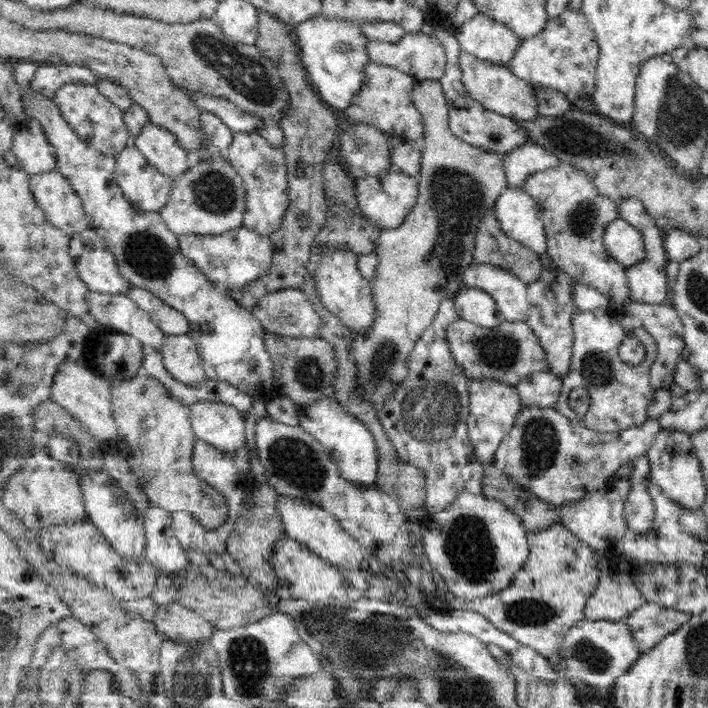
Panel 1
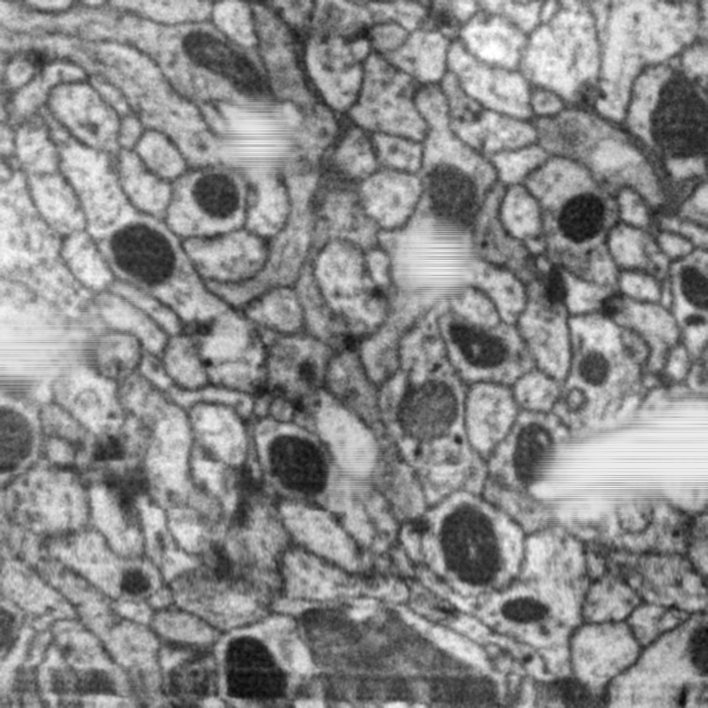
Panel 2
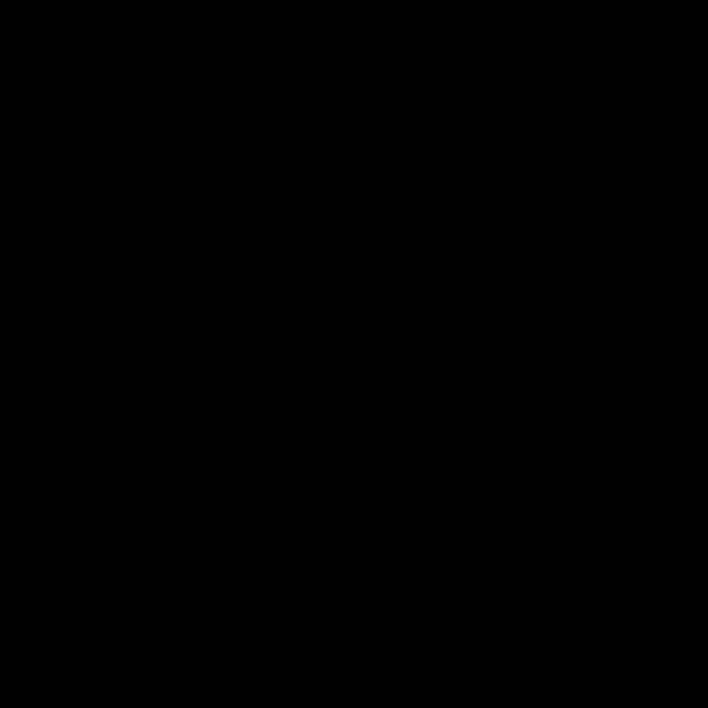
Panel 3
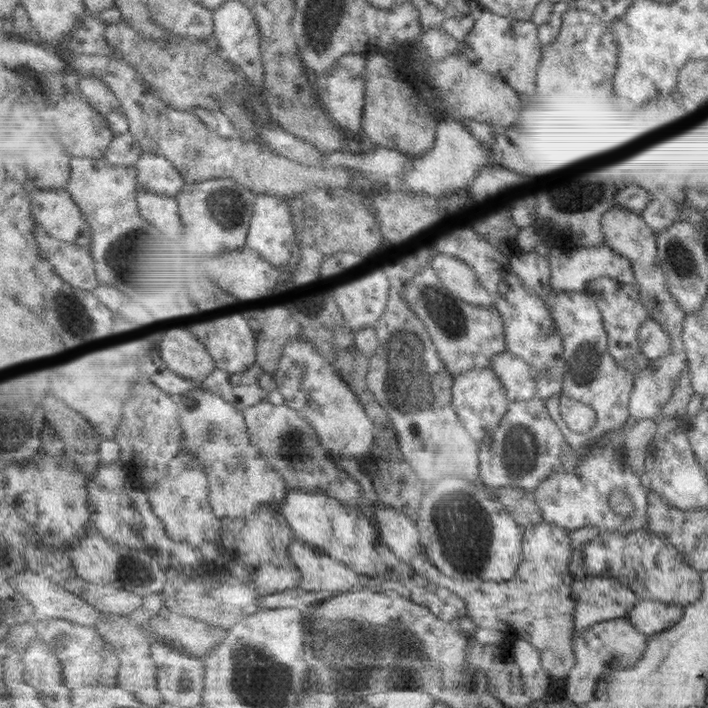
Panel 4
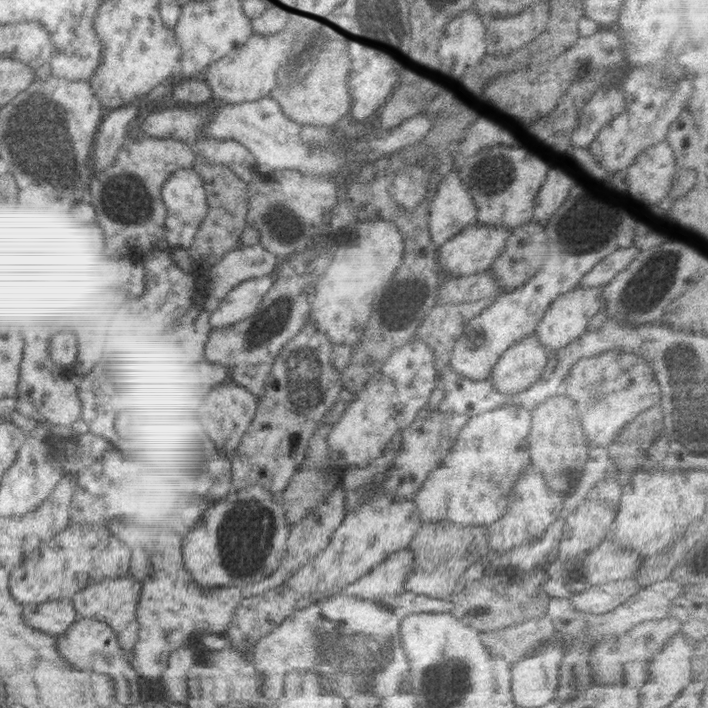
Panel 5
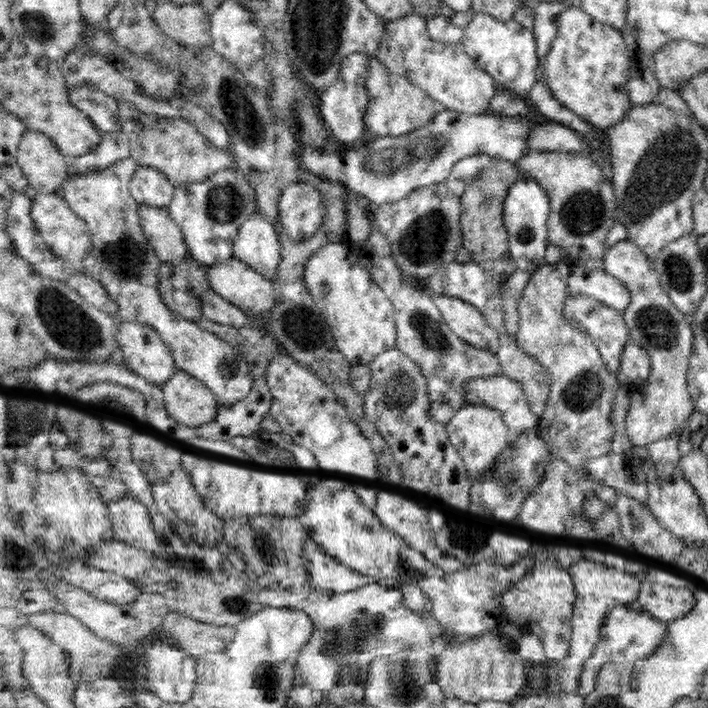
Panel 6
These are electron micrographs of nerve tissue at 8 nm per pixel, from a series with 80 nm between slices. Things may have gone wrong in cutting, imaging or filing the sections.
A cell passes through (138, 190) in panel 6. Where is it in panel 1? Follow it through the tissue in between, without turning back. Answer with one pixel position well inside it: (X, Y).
(156, 143)

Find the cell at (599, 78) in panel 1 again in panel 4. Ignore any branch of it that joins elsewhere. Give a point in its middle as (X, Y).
(655, 41)

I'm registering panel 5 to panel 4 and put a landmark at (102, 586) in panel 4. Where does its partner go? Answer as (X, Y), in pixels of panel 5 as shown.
(606, 587)

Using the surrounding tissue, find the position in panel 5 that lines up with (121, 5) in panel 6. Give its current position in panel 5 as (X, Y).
(575, 15)

